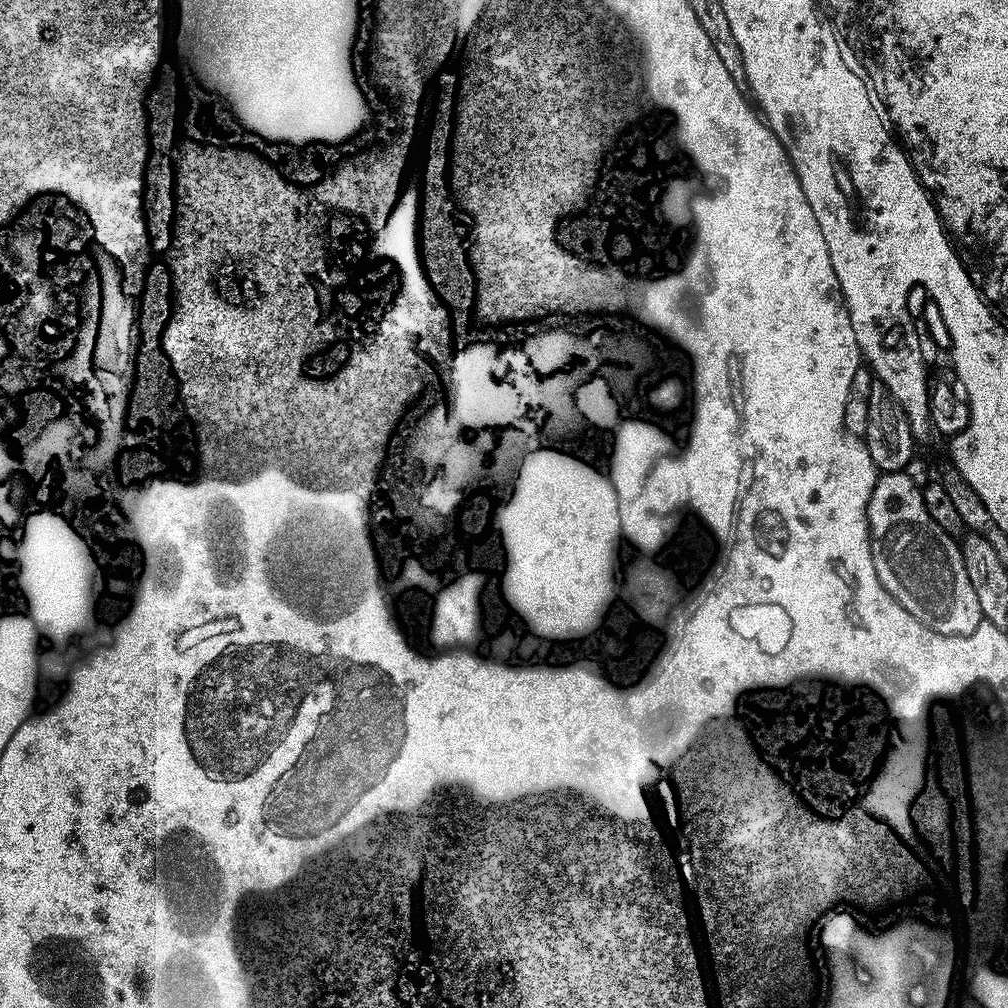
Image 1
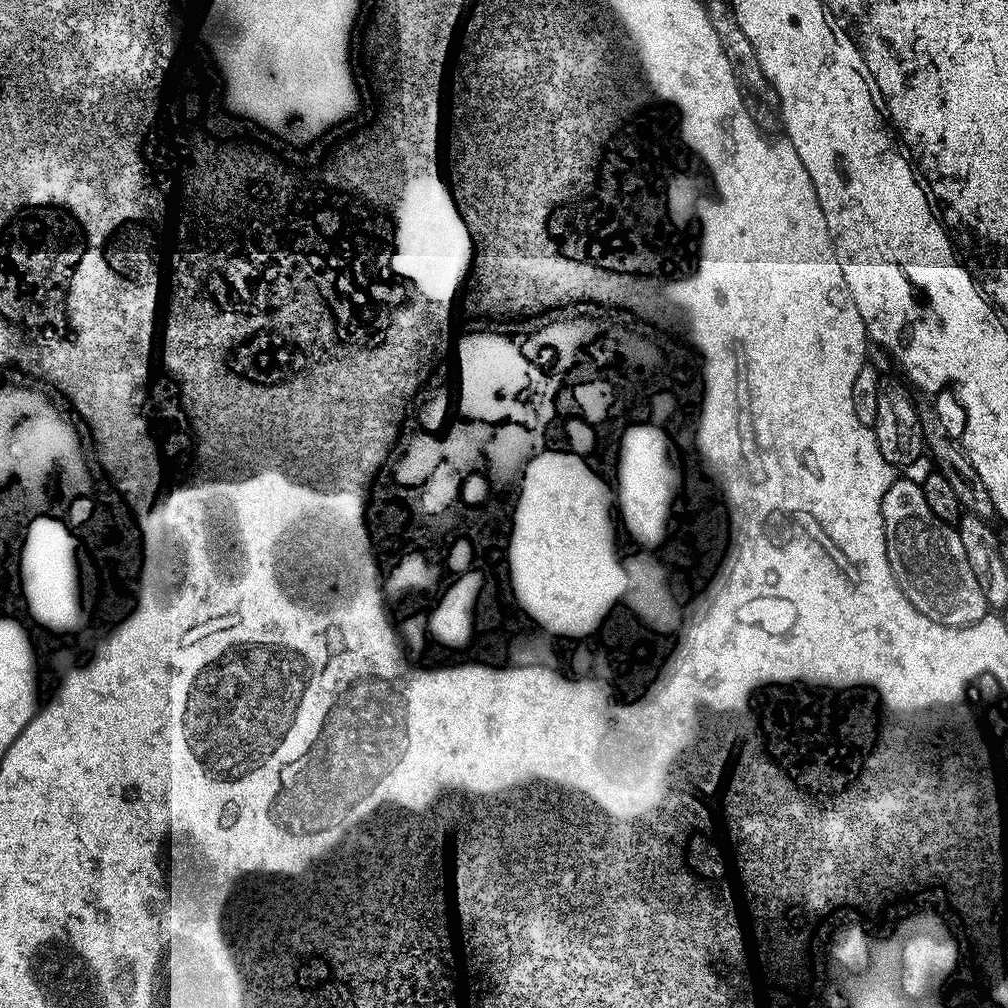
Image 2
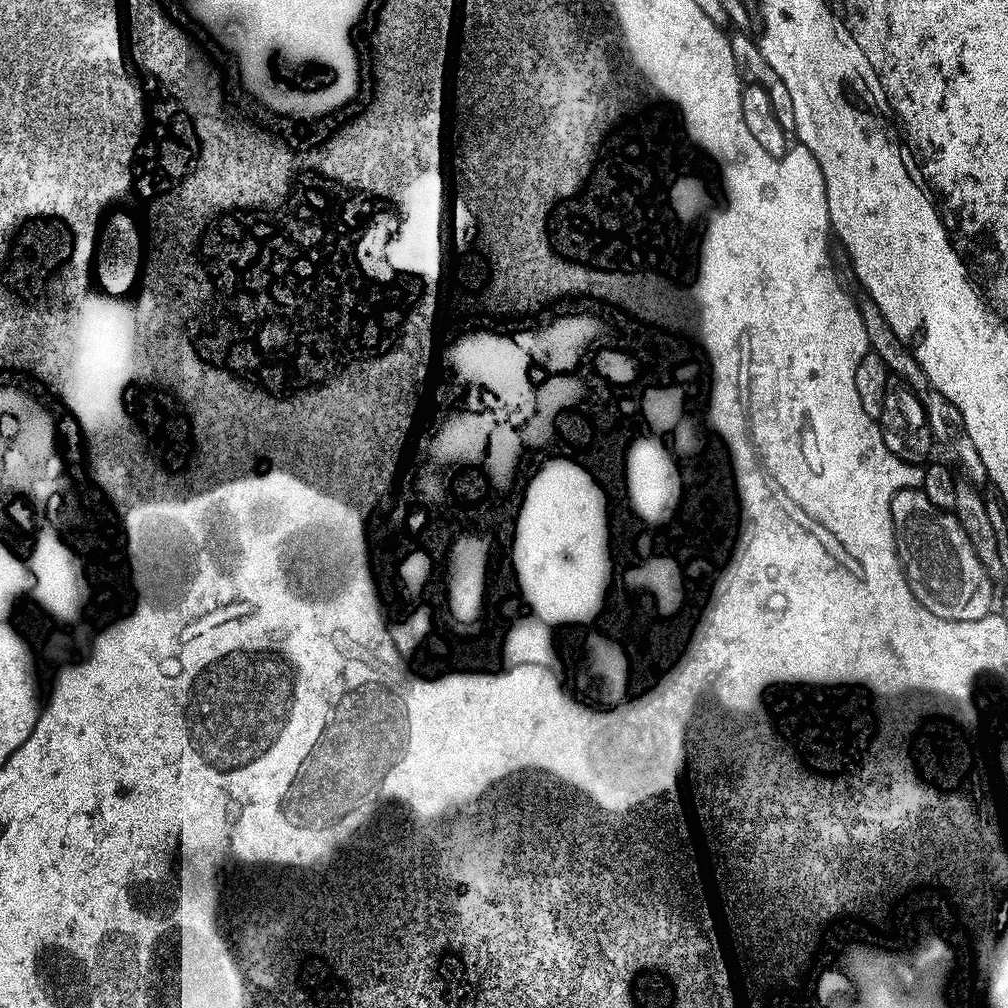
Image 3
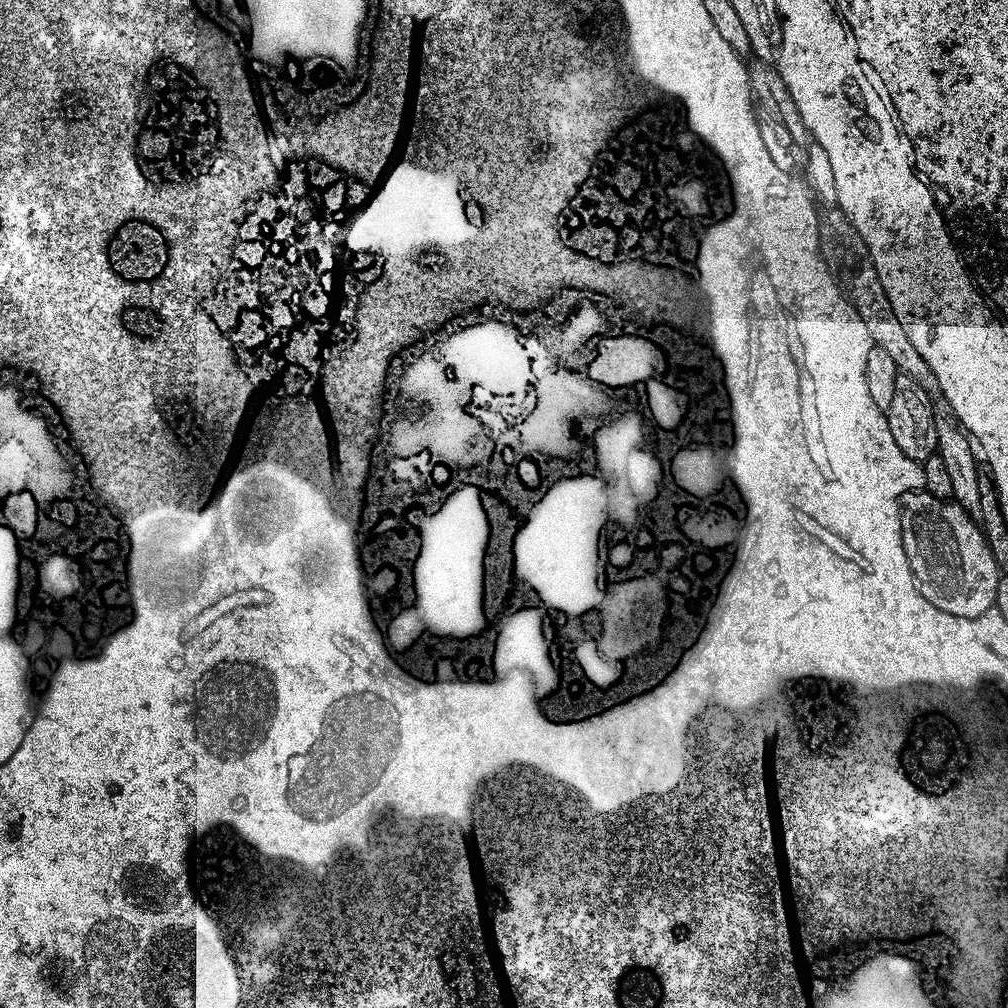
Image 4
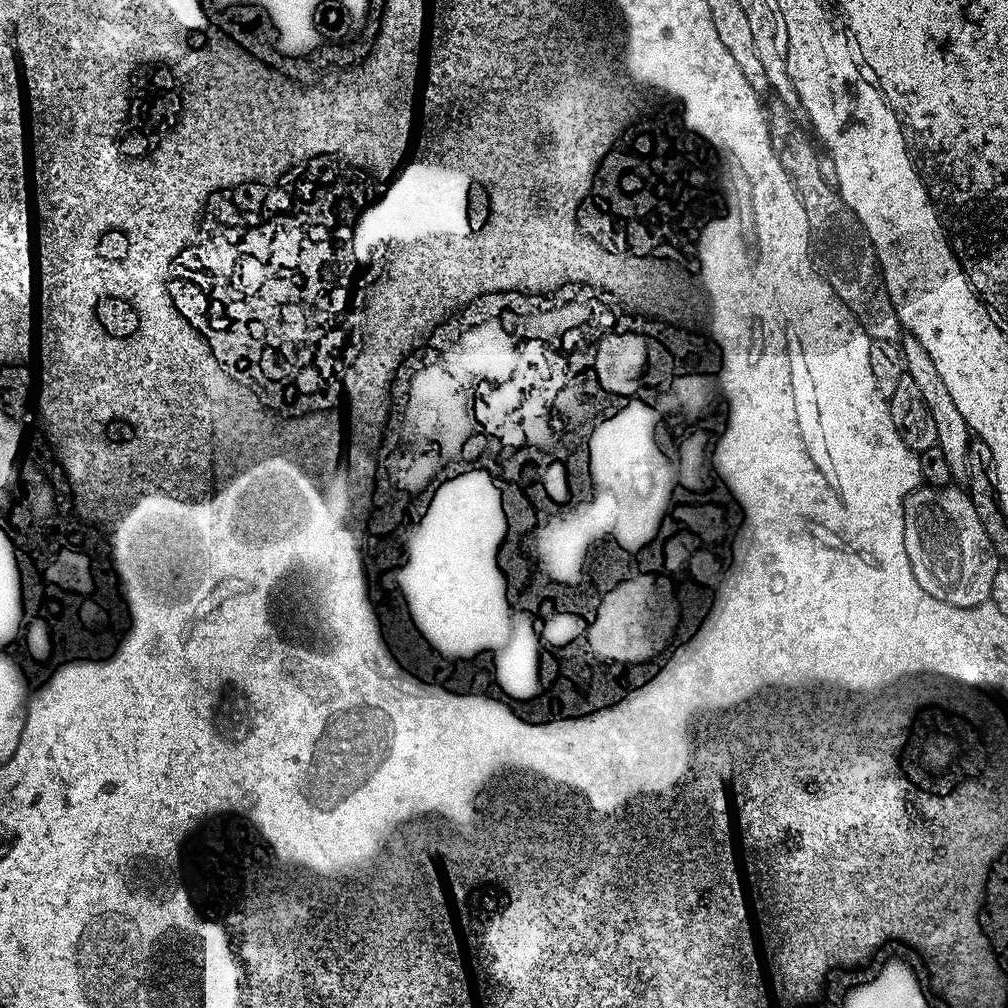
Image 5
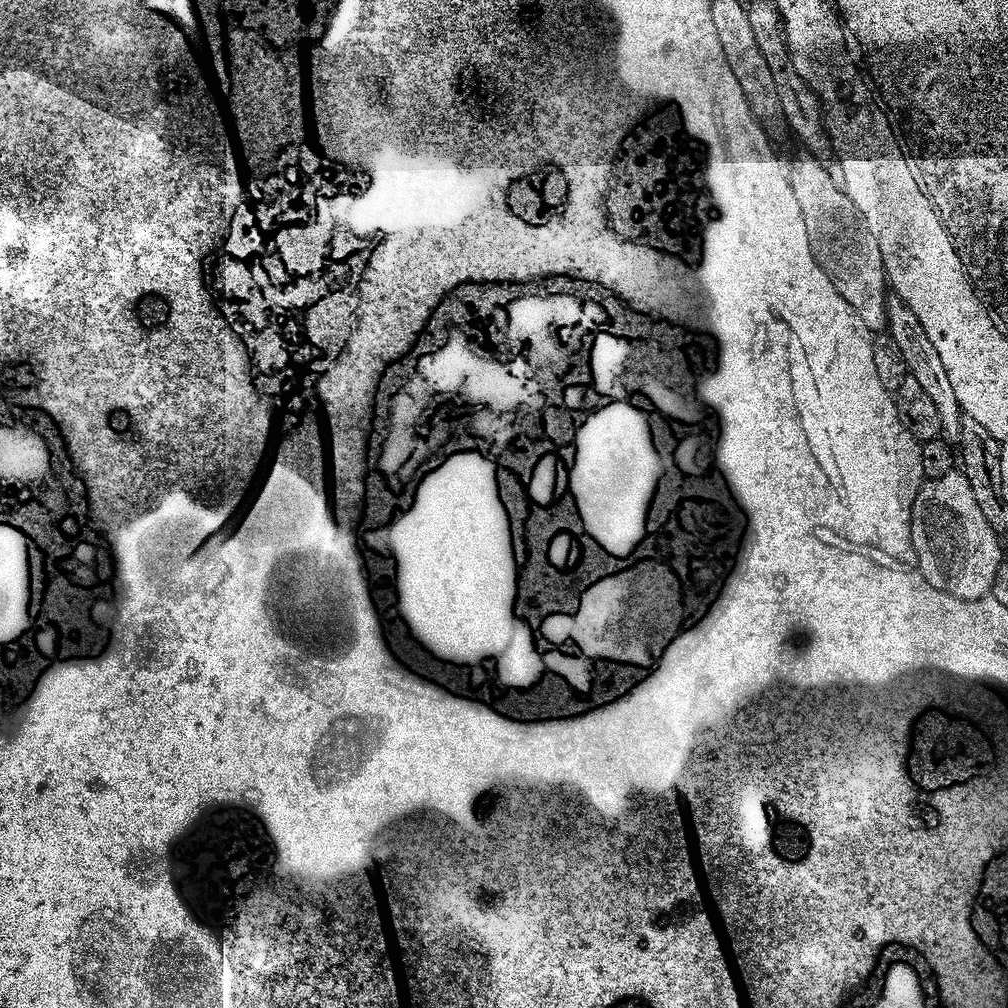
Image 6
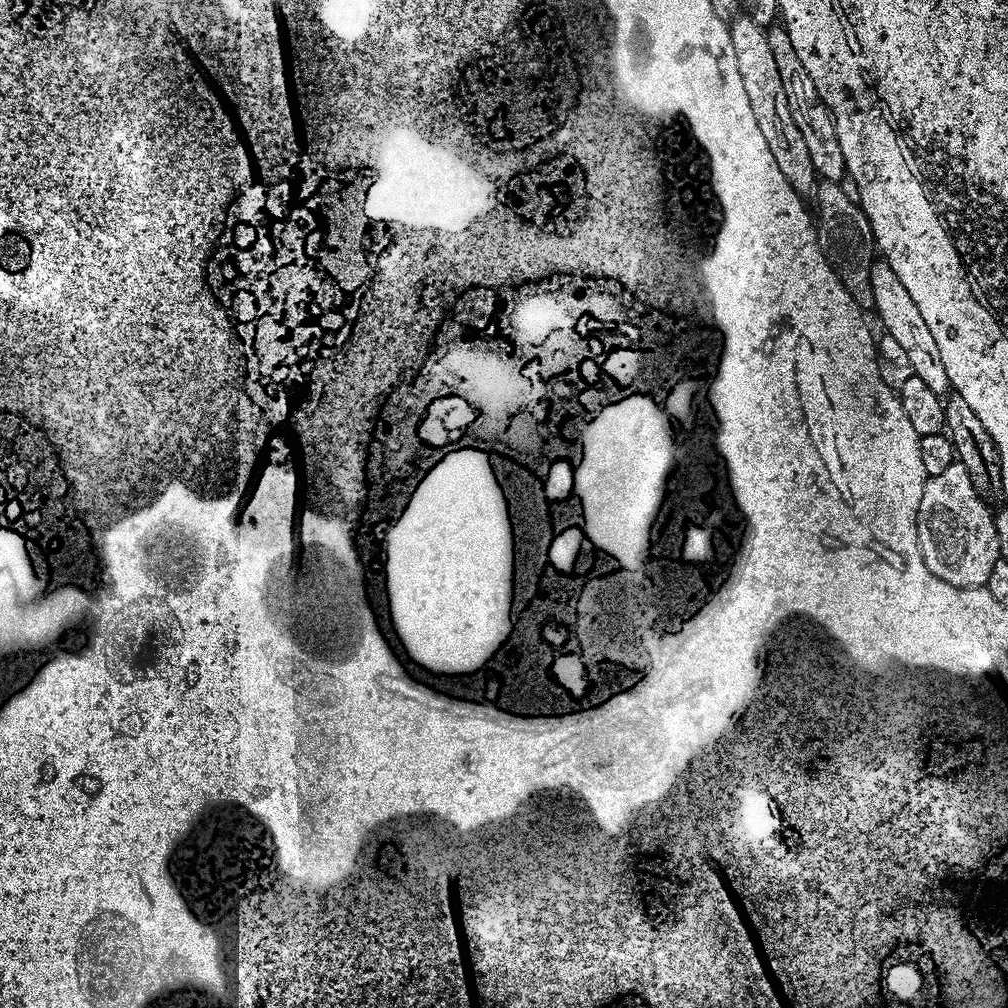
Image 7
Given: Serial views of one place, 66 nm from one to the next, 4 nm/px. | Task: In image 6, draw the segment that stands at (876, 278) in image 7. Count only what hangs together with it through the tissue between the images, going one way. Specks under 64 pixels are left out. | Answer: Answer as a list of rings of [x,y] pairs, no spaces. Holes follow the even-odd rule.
[[[892,294],[886,300],[886,315],[888,317],[887,335],[891,343],[902,350],[902,358],[907,375],[912,376],[922,385],[922,390],[929,396],[930,402],[934,402],[934,407],[938,410],[941,433],[949,441],[956,442],[960,439],[960,403],[958,397],[954,395],[954,386],[950,386],[950,378],[946,378],[946,366],[942,366],[942,358],[938,358],[938,350],[934,350],[934,342],[926,338],[926,330],[922,330],[922,322],[914,318],[914,310],[906,306],[899,296]]]

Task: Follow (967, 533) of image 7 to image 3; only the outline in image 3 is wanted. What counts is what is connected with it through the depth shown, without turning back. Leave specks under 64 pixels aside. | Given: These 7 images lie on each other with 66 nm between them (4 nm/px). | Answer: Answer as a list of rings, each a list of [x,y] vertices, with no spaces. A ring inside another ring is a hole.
[[[903,488],[898,490],[898,494],[894,494],[892,499],[892,525],[896,531],[896,543],[904,555],[904,577],[908,580],[914,598],[918,598],[918,602],[922,602],[922,606],[926,606],[930,614],[938,614],[938,618],[947,620],[974,622],[993,611],[993,577],[988,575],[982,562],[978,562],[978,554],[974,554],[974,546],[970,546],[966,530],[962,530],[951,511],[934,506],[934,502],[930,502],[930,498],[926,498],[926,494],[920,488]]]

